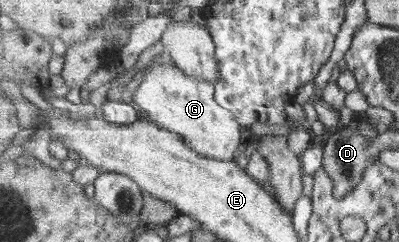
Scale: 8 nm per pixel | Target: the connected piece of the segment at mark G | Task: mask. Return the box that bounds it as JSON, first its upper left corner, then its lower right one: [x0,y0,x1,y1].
[132,63,243,161]

